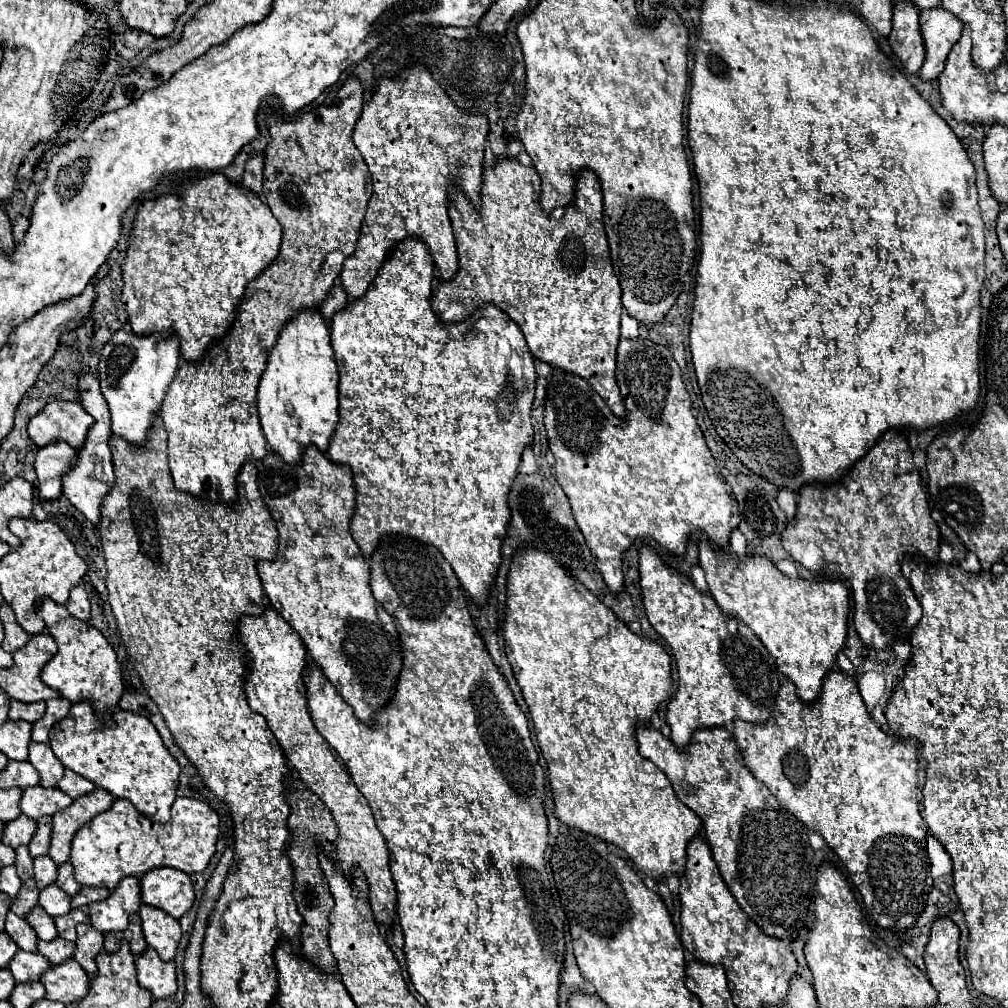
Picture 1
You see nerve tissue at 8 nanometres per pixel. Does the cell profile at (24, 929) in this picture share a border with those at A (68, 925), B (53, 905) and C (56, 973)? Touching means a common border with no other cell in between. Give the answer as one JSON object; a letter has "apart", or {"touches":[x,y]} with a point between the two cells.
{"A":"apart","B":"apart","C":"apart"}

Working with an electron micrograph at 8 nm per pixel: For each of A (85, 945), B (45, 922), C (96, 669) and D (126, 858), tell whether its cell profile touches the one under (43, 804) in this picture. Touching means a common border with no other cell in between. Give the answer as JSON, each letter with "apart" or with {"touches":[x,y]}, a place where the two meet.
{"A":"apart","B":"apart","C":"apart","D":"apart"}

